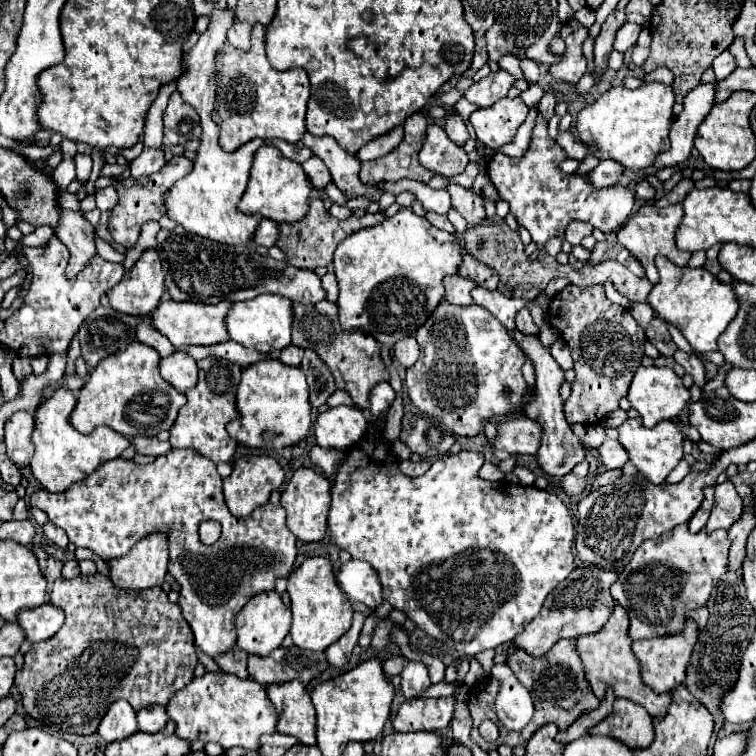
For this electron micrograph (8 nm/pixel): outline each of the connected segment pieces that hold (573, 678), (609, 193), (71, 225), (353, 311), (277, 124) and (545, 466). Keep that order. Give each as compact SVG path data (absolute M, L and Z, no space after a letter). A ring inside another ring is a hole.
M560 640L556 642L556 646L552 650L548 650L548 654L544 654L544 658L532 658L528 654L524 654L522 650L514 652L514 672L518 674L518 680L530 688L530 694L534 696L534 718L532 724L534 728L540 728L548 722L554 722L558 728L568 728L578 716L582 716L584 712L596 708L600 704L600 700L594 696L594 692L590 690L590 684L584 678L582 672L582 662L574 650L574 642L572 640Z
M538 116L526 154L522 158L510 158L502 152L496 152L486 166L486 174L498 190L500 198L510 204L510 212L516 216L518 224L524 226L530 232L532 240L538 244L544 244L552 236L562 238L566 226L572 220L590 222L594 228L602 232L618 230L632 212L634 194L622 186L596 190L592 188L588 176L564 174L558 168L558 164L564 158L564 150L548 138L548 122L542 116ZM530 206L536 206L536 210L528 210Z
M60 208L56 236L68 246L72 256L68 274L78 274L88 264L88 260L96 254L94 226L90 226L90 222L80 212Z
M400 208L392 218L344 238L334 252L338 278L338 316L344 330L366 330L392 348L400 338L414 336L444 296L442 278L456 274L462 248L454 234L434 228L426 218Z
M258 22L252 28L252 46L250 50L236 50L234 46L226 44L220 54L216 54L216 106L212 118L220 126L220 146L228 152L240 148L242 144L254 138L282 138L290 144L300 142L302 134L306 132L305 116L308 96L310 96L310 82L308 74L302 68L292 70L274 70L266 60L264 52L264 34L266 28Z
M510 330L508 334L512 336L514 342L518 342L522 352L532 360L534 370L536 370L536 388L534 388L536 398L532 398L532 402L528 402L528 406L524 406L524 416L532 418L534 422L540 422L540 426L542 426L542 446L536 454L538 464L550 476L564 476L578 462L584 460L584 448L582 448L580 440L572 434L570 424L564 420L564 412L562 412L560 386L564 382L564 370L556 364L550 350L540 342L540 338L536 334L526 334L526 332L520 332L520 330Z

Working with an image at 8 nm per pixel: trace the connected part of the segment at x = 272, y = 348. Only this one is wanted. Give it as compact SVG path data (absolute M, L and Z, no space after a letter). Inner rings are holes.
M264 294L256 296L246 302L236 302L232 304L232 310L228 312L226 330L228 336L242 344L244 348L254 348L262 354L274 354L280 352L290 344L290 334L292 334L292 302L284 296L274 296L274 294Z

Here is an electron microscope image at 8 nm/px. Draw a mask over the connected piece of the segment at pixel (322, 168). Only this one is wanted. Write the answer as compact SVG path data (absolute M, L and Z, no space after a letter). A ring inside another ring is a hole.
M316 156L310 158L310 160L306 160L306 162L302 164L302 168L304 168L306 176L310 178L312 186L316 186L316 188L320 188L320 190L324 190L324 188L332 182L332 176L330 176L326 164L324 164L320 158L316 158Z

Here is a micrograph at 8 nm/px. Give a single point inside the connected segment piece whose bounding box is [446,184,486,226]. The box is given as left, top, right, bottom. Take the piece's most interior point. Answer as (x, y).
(470, 206)

